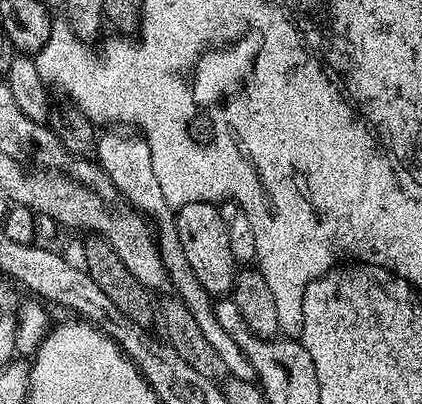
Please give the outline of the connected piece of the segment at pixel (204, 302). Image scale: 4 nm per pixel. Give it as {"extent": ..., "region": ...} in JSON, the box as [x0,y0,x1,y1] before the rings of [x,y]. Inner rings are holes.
{"extent":[95,126,256,381],"region":[[[112,126],[109,128],[112,128],[109,132],[101,131],[99,133],[96,141],[95,159],[106,175],[112,179],[121,196],[132,207],[139,210],[143,216],[148,217],[154,225],[156,244],[160,247],[160,257],[165,270],[168,271],[170,286],[176,290],[175,295],[186,306],[186,310],[190,310],[190,314],[194,314],[194,322],[198,322],[198,330],[202,330],[206,342],[210,342],[210,346],[217,352],[218,358],[222,358],[229,375],[235,380],[255,381],[256,371],[248,360],[248,355],[240,349],[238,342],[234,342],[234,338],[230,338],[230,334],[226,334],[226,330],[222,330],[216,317],[214,297],[202,286],[202,282],[198,282],[194,270],[190,268],[190,261],[186,259],[186,250],[178,238],[174,209],[166,202],[166,194],[158,182],[158,174],[154,174],[150,146],[139,131],[133,130],[131,127]]]}

